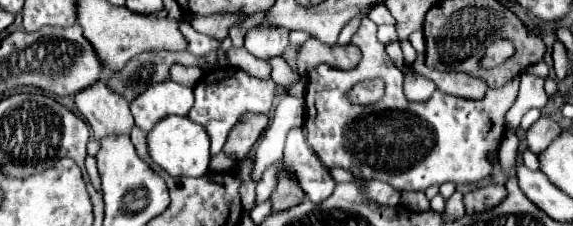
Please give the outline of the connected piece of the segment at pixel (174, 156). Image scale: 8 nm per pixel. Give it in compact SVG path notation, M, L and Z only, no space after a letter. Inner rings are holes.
M170 115L158 121L154 129L146 135L146 145L152 161L172 177L202 177L208 171L210 141L206 137L206 131L202 129L202 125L186 117Z

